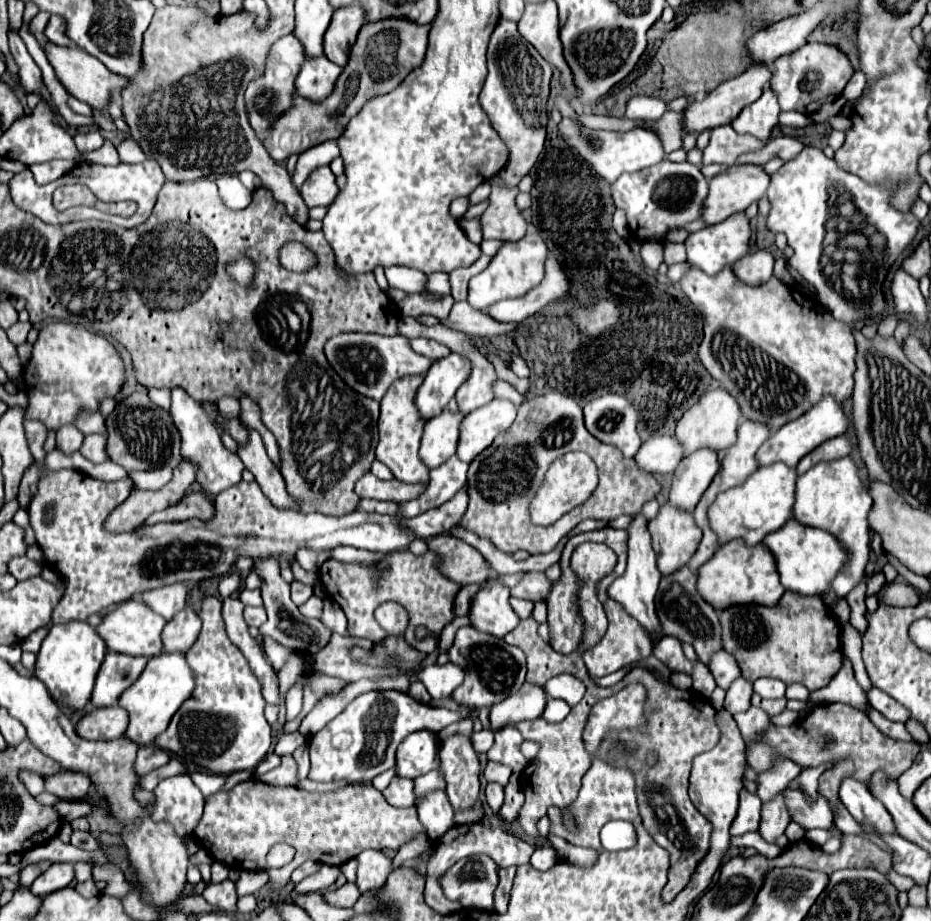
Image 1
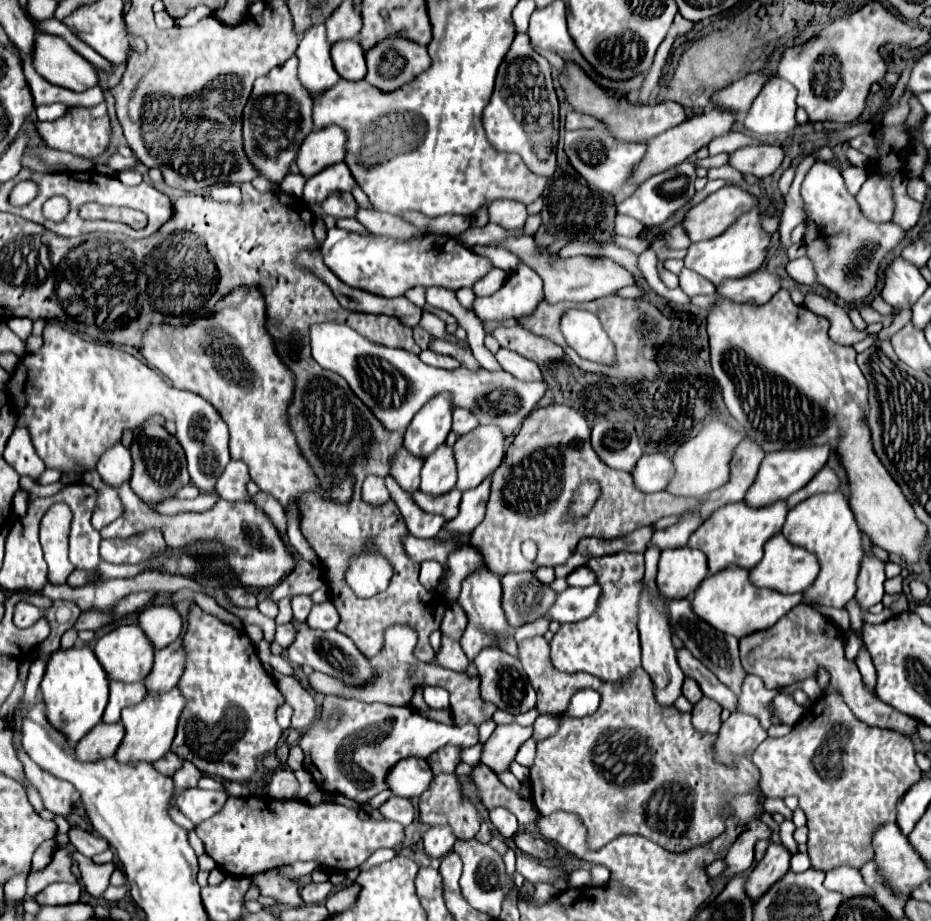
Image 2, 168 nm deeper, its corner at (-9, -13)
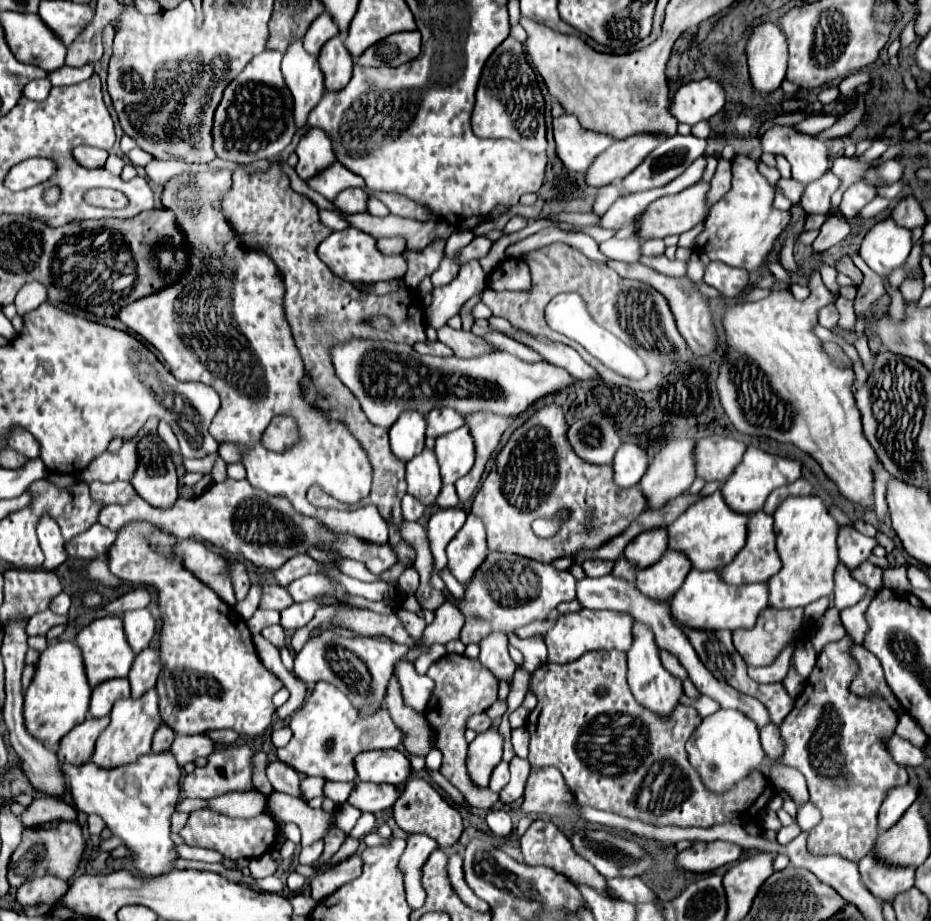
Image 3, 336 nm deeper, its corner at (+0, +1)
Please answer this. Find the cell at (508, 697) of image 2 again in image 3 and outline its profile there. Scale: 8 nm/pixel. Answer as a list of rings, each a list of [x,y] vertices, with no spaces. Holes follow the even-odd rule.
[[[491,632],[479,642],[479,646],[481,646],[479,662],[497,680],[505,680],[507,684],[511,684],[511,678],[513,678],[513,672],[517,670],[517,664],[511,660],[511,656],[507,652],[507,636],[501,632]]]

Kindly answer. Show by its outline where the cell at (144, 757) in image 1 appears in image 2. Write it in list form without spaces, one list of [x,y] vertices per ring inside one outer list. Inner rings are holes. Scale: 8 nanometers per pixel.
[[[168,752],[164,754],[160,760],[154,762],[154,768],[160,772],[160,774],[166,774],[166,776],[174,776],[174,772],[182,766],[182,760],[174,754],[174,752]]]

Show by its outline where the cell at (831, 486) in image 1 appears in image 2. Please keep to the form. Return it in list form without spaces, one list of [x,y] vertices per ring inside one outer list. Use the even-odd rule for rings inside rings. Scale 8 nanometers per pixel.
[[[840,492],[816,494],[788,512],[782,534],[788,542],[796,542],[800,548],[818,556],[820,576],[814,580],[812,588],[802,592],[802,602],[822,604],[830,608],[844,608],[850,598],[856,596],[856,576],[864,556],[860,528],[848,506],[848,500]]]

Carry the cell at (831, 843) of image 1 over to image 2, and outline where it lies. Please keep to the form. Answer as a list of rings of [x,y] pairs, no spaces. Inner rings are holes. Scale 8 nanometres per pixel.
[[[840,866],[840,868],[826,872],[824,886],[828,890],[840,892],[844,898],[852,898],[852,896],[872,896],[874,898],[874,890],[864,882],[860,870],[850,868],[850,866]]]

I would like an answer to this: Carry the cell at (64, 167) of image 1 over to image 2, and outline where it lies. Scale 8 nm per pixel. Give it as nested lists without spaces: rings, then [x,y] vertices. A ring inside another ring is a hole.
[[[62,196],[48,199],[43,206],[44,216],[46,216],[48,220],[52,220],[52,222],[60,222],[60,220],[64,220],[68,212],[69,202]]]

